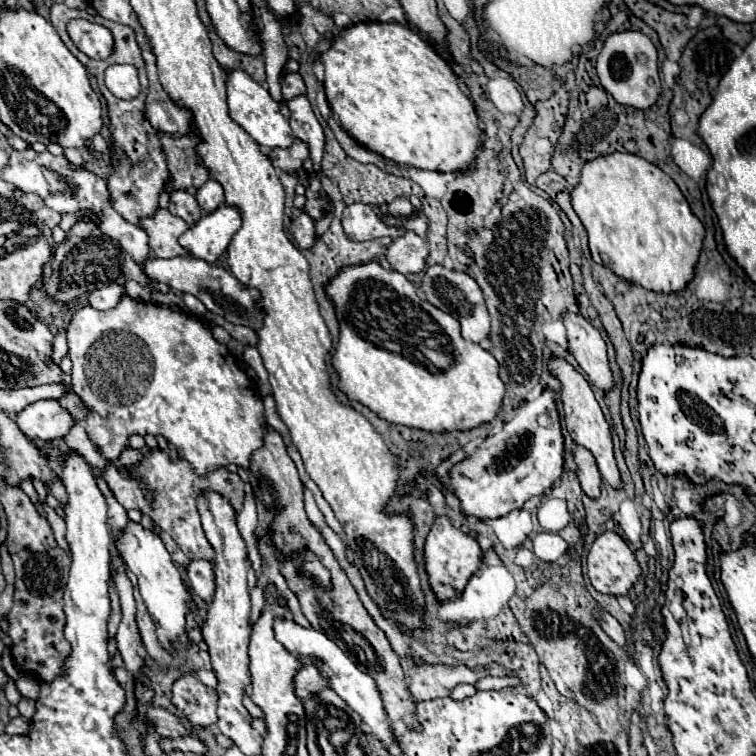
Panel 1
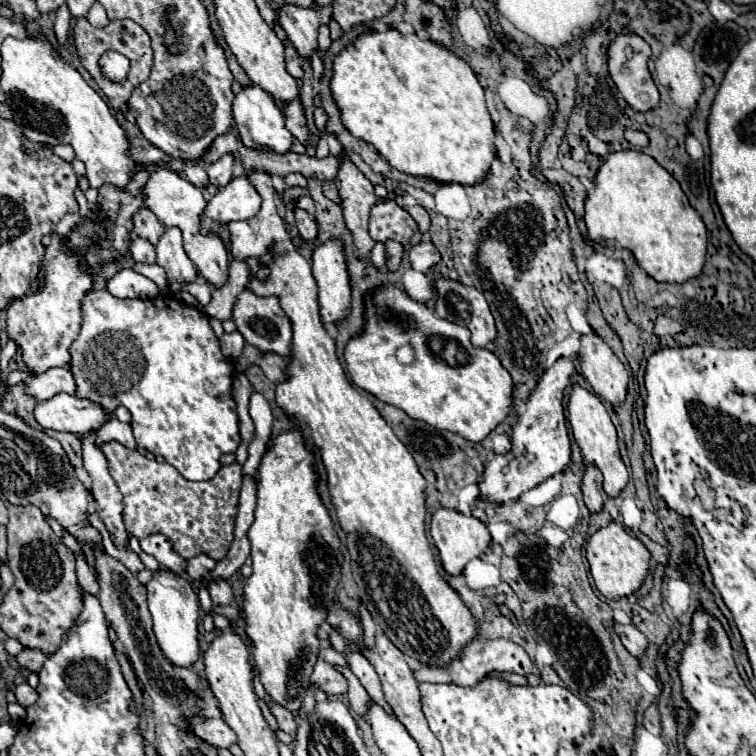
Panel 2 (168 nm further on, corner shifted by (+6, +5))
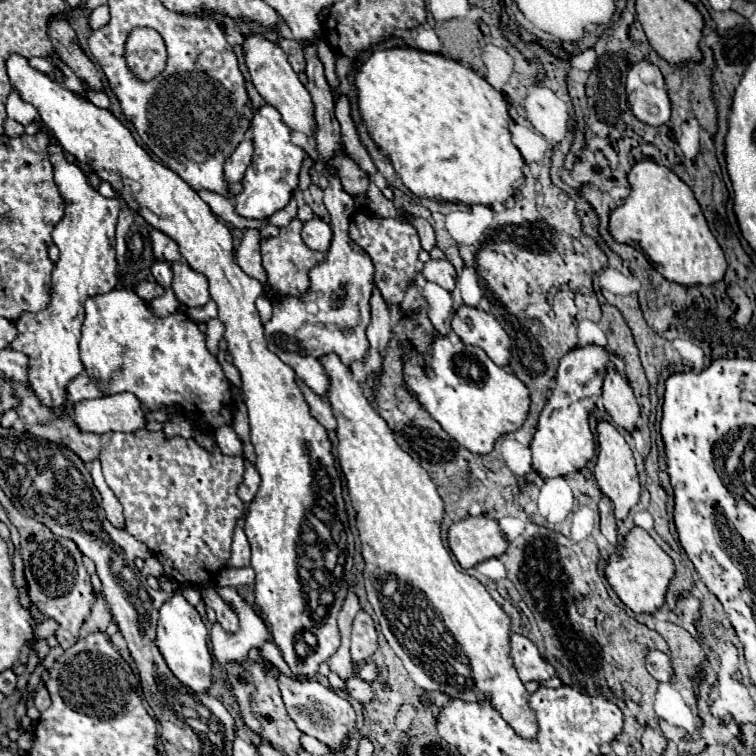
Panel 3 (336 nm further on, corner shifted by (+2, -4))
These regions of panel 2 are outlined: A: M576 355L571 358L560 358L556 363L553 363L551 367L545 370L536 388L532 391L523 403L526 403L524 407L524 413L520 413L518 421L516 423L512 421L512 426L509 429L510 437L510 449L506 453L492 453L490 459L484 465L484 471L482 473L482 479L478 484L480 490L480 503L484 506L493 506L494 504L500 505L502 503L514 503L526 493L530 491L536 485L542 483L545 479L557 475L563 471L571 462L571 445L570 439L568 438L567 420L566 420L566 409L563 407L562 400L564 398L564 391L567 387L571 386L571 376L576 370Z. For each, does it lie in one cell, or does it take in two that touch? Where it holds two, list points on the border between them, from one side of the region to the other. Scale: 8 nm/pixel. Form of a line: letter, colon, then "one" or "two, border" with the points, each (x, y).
A: one

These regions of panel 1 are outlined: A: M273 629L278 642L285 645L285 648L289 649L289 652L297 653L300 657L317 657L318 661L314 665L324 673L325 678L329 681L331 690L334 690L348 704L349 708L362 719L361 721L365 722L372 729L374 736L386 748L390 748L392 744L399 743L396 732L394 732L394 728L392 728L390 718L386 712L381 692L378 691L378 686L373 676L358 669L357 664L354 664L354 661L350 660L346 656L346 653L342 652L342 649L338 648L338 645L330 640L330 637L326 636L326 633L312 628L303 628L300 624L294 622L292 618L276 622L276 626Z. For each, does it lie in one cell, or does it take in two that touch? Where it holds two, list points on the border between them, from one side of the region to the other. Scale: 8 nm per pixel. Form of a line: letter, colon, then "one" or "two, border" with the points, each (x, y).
A: one

